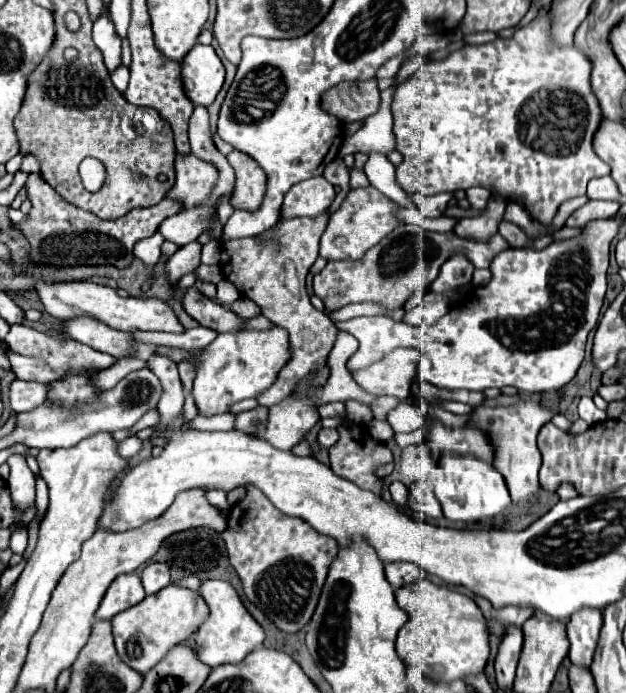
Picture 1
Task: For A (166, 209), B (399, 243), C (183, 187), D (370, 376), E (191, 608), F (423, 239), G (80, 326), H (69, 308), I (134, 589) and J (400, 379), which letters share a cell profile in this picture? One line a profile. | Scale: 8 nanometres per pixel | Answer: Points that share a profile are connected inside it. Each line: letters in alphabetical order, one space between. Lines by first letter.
A
B F
C
D J
E
G
H
I

